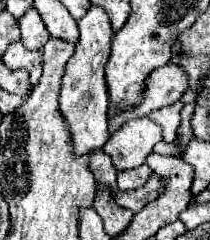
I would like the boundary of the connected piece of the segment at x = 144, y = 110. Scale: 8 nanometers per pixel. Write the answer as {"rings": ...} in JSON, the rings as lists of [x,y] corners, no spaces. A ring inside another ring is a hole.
{"rings":[[[170,62],[168,66],[162,66],[162,68],[154,70],[154,74],[150,74],[150,78],[146,80],[142,104],[134,110],[116,114],[114,122],[120,126],[132,118],[148,116],[152,110],[158,110],[158,108],[178,102],[186,90],[188,90],[188,78],[186,78],[182,66]]]}

